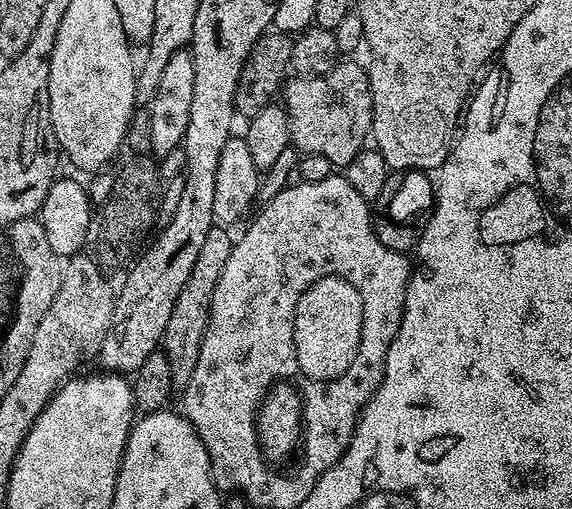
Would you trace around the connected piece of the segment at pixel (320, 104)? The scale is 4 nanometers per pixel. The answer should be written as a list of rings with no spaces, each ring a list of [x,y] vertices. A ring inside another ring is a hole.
[[[353,61],[338,62],[326,75],[297,75],[290,78],[283,87],[283,106],[287,117],[289,118],[289,142],[296,147],[301,155],[310,155],[311,153],[319,153],[323,157],[327,157],[327,161],[331,161],[334,168],[343,169],[350,163],[356,155],[366,146],[367,140],[370,138],[373,130],[373,98],[371,97],[371,89],[369,88],[369,72],[364,66],[361,67],[357,63],[349,63]]]

